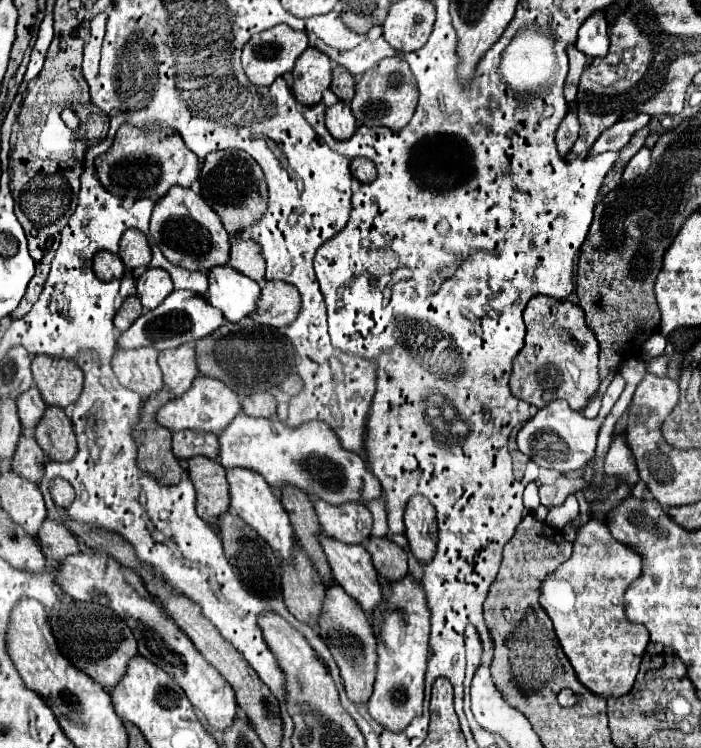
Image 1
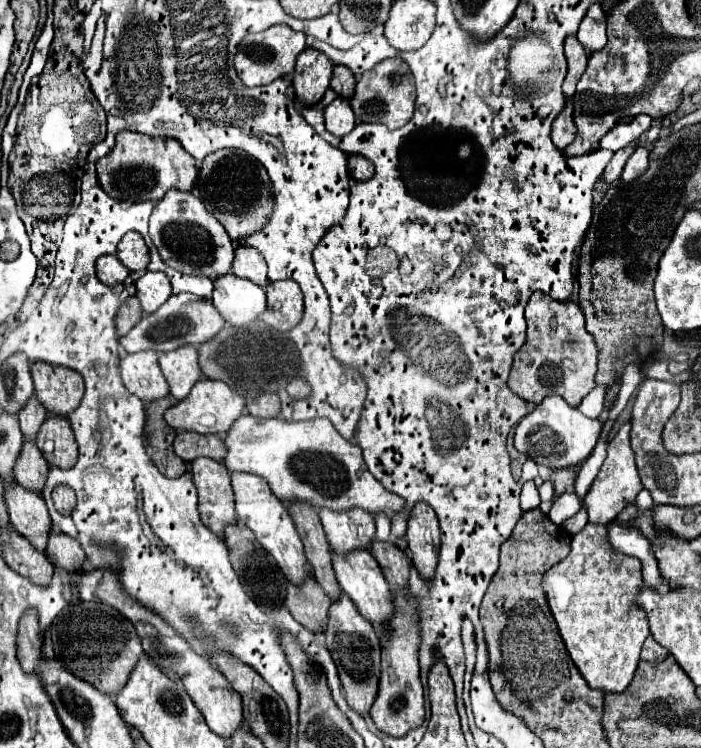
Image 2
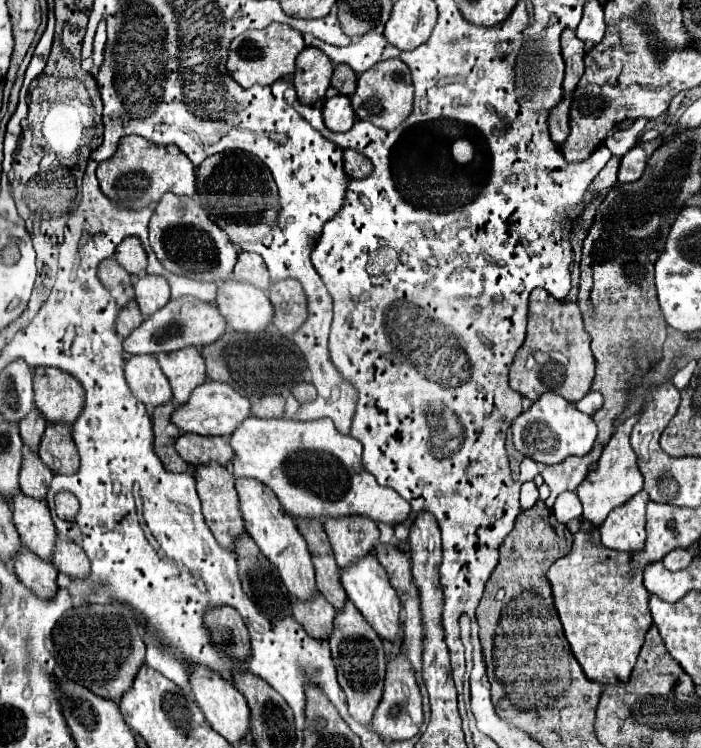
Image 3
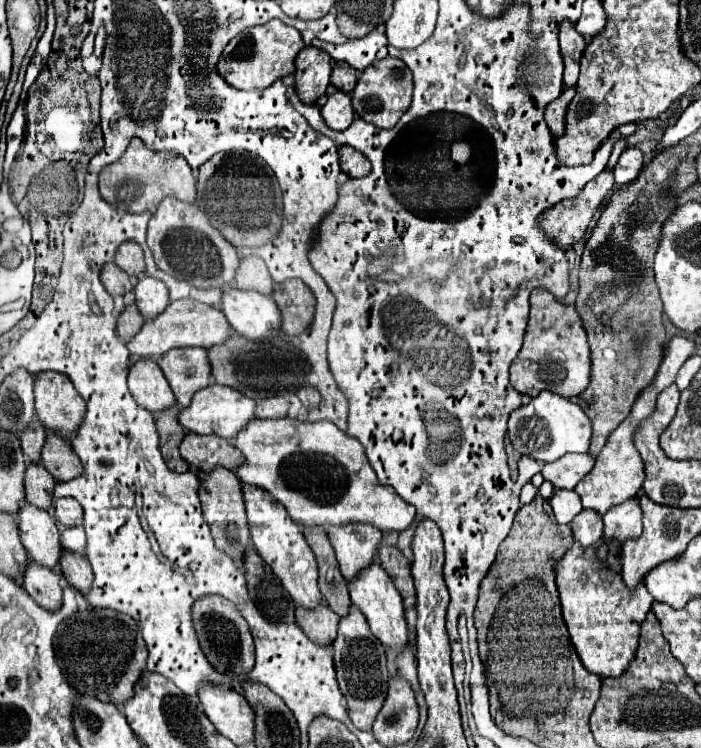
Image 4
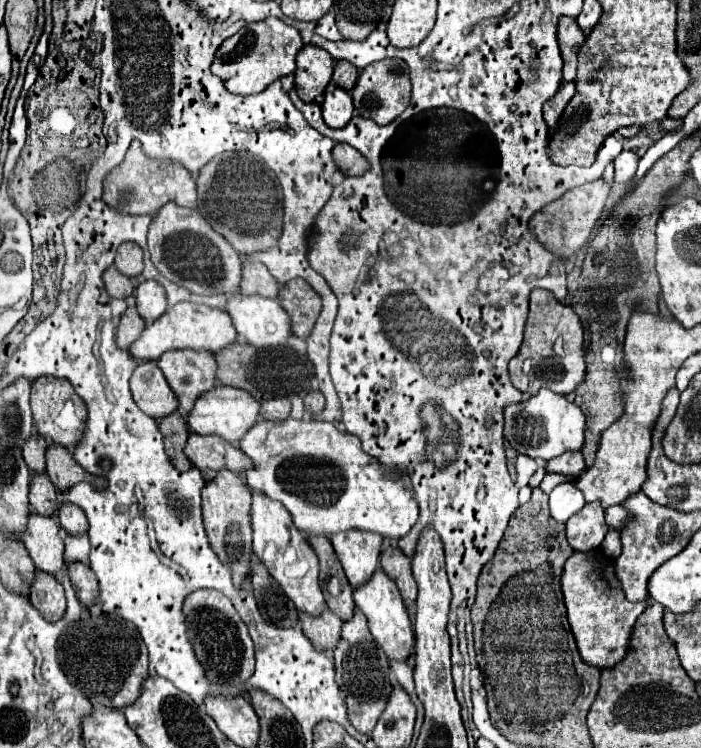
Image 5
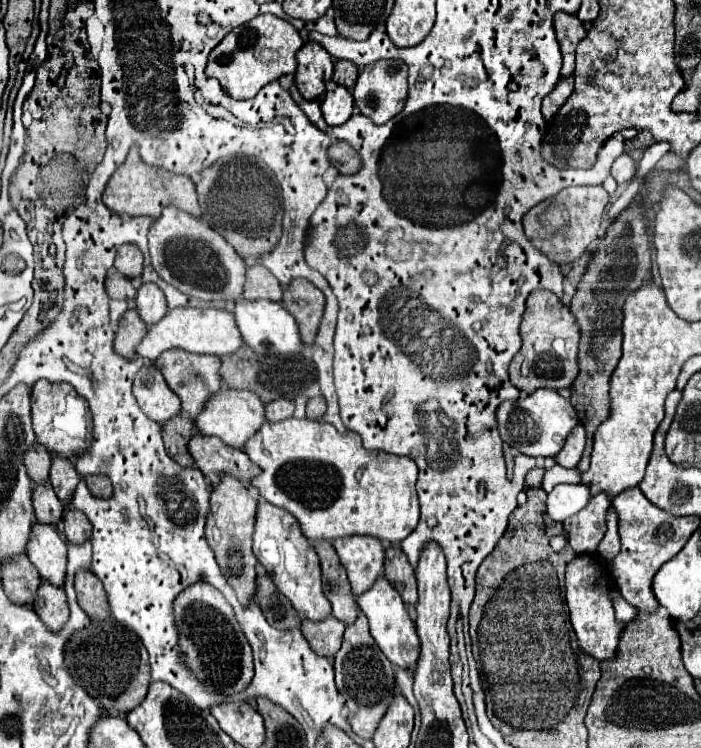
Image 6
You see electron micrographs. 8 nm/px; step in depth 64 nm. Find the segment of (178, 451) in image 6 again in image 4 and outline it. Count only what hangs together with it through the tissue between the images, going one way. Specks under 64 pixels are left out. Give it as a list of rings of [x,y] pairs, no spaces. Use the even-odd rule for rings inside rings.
[[[170,406],[156,416],[156,430],[160,434],[160,452],[172,472],[186,472],[188,464],[178,454],[178,444],[184,438],[184,428],[176,422],[178,406]]]

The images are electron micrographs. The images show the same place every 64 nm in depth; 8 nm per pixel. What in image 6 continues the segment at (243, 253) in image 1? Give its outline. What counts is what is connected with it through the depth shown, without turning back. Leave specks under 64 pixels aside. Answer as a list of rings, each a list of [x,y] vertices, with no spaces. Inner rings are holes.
[[[250,264],[246,268],[246,284],[244,284],[244,298],[266,298],[266,300],[278,300],[282,298],[282,286],[280,282],[262,266],[262,264]]]

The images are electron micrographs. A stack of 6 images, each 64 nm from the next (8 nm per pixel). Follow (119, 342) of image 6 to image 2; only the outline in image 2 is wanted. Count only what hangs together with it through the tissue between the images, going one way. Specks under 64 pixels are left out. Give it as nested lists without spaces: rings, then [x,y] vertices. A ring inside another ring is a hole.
[[[132,296],[120,306],[120,310],[116,314],[116,330],[118,330],[118,334],[124,336],[132,326],[136,326],[136,322],[140,322],[140,318],[142,318],[140,300],[136,296]]]

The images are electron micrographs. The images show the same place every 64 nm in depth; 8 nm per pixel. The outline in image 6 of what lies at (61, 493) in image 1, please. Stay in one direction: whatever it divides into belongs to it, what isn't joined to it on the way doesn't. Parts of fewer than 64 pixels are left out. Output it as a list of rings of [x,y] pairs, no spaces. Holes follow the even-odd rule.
[[[66,508],[62,514],[62,522],[64,522],[64,534],[66,534],[68,542],[82,544],[84,540],[90,540],[92,524],[88,522],[84,512],[74,510],[74,508]]]

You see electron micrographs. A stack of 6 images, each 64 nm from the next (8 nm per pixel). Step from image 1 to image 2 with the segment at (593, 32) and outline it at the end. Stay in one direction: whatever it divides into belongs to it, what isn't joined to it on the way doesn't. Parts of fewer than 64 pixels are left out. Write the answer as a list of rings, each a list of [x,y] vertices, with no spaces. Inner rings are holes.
[[[600,4],[590,6],[588,14],[584,16],[584,20],[580,24],[576,38],[588,52],[598,52],[606,46],[606,42],[608,42],[608,38],[606,38],[606,16],[604,16]]]

